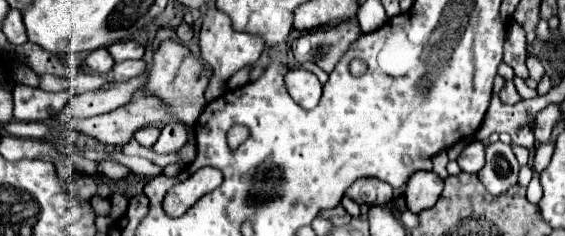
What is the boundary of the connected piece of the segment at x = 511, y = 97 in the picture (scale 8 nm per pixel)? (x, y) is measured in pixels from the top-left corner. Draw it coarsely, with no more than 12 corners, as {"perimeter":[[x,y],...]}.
{"perimeter":[[512,81],[500,91],[504,104],[515,104],[520,95]]}

